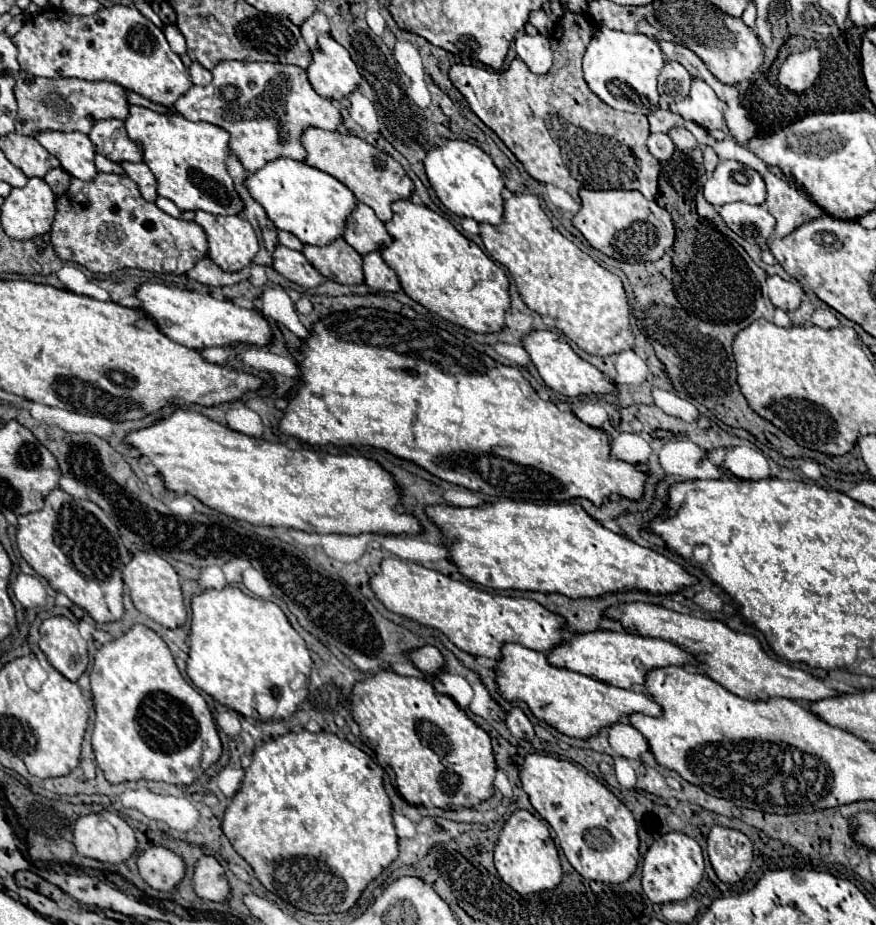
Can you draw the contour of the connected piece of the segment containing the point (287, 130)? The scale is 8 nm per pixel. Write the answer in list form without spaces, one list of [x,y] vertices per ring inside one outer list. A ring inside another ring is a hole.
[[[221,61],[221,63],[217,63],[215,67],[213,67],[213,81],[209,83],[209,85],[205,85],[205,87],[201,87],[201,85],[193,85],[185,95],[181,95],[179,99],[177,99],[177,103],[173,105],[175,107],[175,111],[177,113],[181,113],[185,119],[189,119],[189,121],[205,121],[205,123],[213,123],[213,125],[217,125],[217,127],[221,127],[221,129],[225,129],[229,135],[231,135],[231,139],[229,139],[229,149],[231,149],[231,153],[241,161],[241,165],[249,171],[249,173],[253,173],[253,171],[257,171],[259,167],[263,167],[265,163],[269,163],[269,161],[275,161],[275,159],[279,159],[279,157],[291,157],[291,159],[297,159],[297,161],[303,161],[305,159],[305,149],[303,149],[303,145],[299,143],[299,137],[301,137],[301,133],[307,129],[307,127],[321,127],[321,129],[329,129],[329,131],[333,131],[333,129],[337,129],[339,125],[341,125],[341,115],[339,115],[339,109],[329,101],[329,99],[325,99],[325,97],[321,97],[321,95],[317,95],[315,91],[313,91],[313,87],[311,87],[311,83],[307,83],[307,73],[301,69],[301,67],[295,67],[295,65],[281,65],[281,63],[249,63],[249,61]]]

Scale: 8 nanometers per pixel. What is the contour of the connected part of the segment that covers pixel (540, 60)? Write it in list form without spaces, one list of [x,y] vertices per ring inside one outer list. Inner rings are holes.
[[[521,35],[515,39],[517,55],[519,59],[537,75],[543,75],[549,71],[553,61],[553,51],[549,47],[549,39],[543,35]]]

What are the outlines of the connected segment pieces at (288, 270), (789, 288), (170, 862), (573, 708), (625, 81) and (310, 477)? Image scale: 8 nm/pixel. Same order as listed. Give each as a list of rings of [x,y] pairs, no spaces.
[[[283,245],[275,247],[271,267],[277,273],[281,273],[285,279],[301,287],[317,287],[321,283],[321,275],[311,267],[311,263],[303,257],[303,253],[287,249]]]
[[[777,275],[773,277],[767,277],[768,295],[771,297],[771,303],[787,313],[795,311],[799,305],[801,305],[801,299],[803,299],[803,289],[801,285],[797,283],[791,283],[791,281],[785,281]]]
[[[149,847],[137,857],[141,877],[159,891],[171,891],[185,875],[185,865],[179,855],[165,847]]]
[[[507,643],[501,653],[503,659],[499,661],[497,671],[497,685],[501,695],[507,701],[525,701],[537,719],[543,719],[567,737],[589,739],[599,735],[601,729],[607,729],[633,713],[643,713],[649,717],[659,717],[663,713],[661,705],[647,693],[619,689],[577,671],[555,667],[547,661],[545,653],[527,649],[517,643]]]
[[[597,27],[583,57],[583,71],[589,89],[607,105],[619,111],[649,115],[657,109],[657,75],[665,63],[659,45],[643,33],[613,31],[609,27]]]
[[[183,409],[153,427],[131,433],[127,441],[139,449],[143,461],[159,469],[167,489],[189,493],[233,519],[319,535],[419,535],[423,531],[417,517],[397,511],[403,493],[393,475],[371,457],[331,455],[313,449],[291,451],[281,443],[243,435]]]

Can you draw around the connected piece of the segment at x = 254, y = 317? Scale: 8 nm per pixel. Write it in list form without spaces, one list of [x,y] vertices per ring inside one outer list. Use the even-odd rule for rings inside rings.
[[[143,283],[137,291],[141,299],[141,309],[155,319],[157,327],[175,343],[189,349],[205,347],[237,347],[255,345],[265,347],[273,341],[273,329],[269,321],[255,309],[243,309],[227,299],[215,299],[209,293],[193,293],[187,289],[167,287],[161,283]]]

